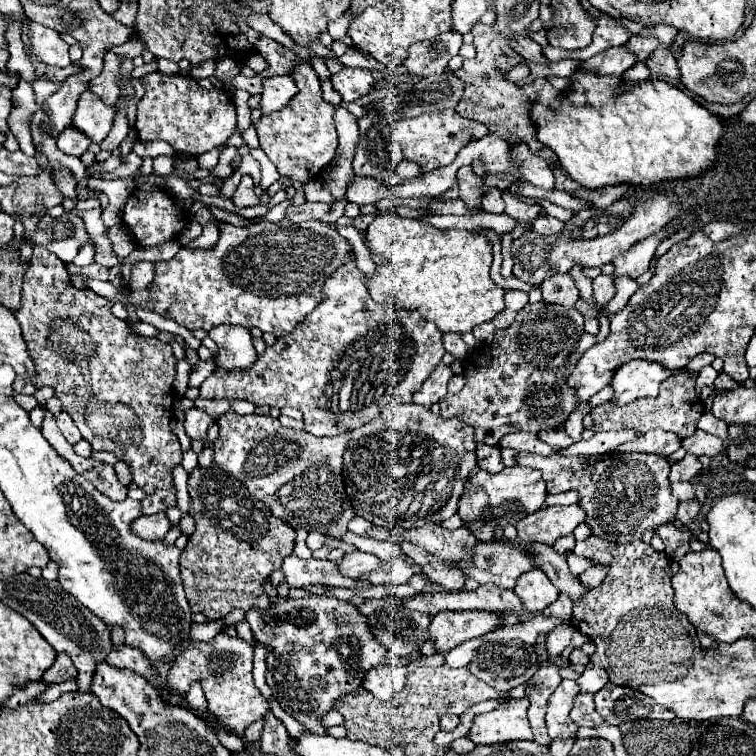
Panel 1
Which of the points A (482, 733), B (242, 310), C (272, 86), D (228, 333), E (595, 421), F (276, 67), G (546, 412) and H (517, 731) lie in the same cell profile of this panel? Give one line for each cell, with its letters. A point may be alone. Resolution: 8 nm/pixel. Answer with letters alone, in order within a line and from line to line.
A H
B
C
D
E
F
G

